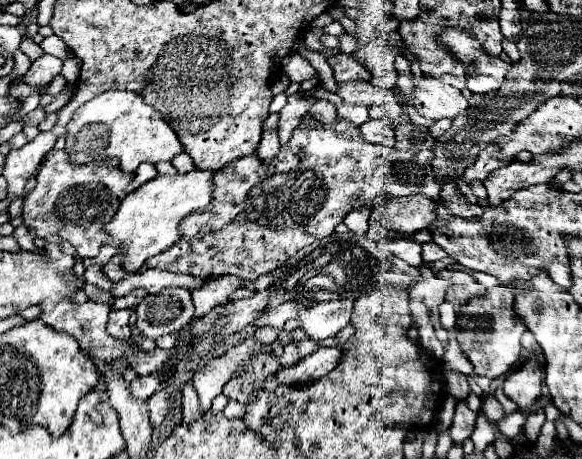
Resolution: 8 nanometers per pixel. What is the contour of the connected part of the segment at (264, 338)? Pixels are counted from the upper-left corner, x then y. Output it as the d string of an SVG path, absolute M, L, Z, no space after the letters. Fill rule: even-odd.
M271 327L258 328L255 337L263 343L263 345L268 345L273 343L279 336L279 331Z

